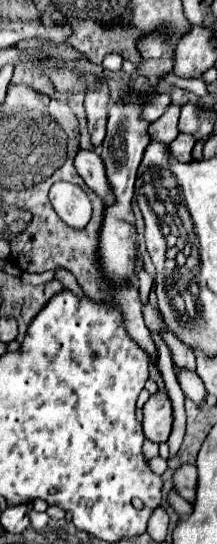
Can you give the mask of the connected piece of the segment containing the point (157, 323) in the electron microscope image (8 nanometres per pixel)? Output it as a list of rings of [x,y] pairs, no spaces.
[[[144,303],[142,305],[142,313],[144,313],[144,321],[146,321],[146,327],[152,331],[152,333],[158,333],[162,335],[164,331],[168,331],[168,325],[164,323],[164,317],[162,313],[152,305],[152,303]]]

